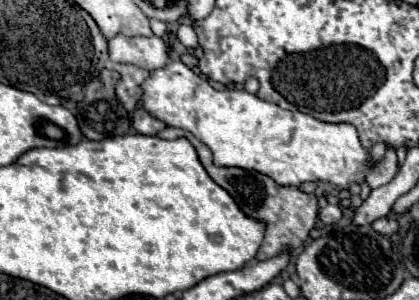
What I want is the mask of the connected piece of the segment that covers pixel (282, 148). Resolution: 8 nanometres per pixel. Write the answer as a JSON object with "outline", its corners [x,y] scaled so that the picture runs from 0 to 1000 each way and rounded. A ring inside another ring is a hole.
{"outline":[[[408,200],[394,227],[370,233],[356,267],[346,267],[337,347],[399,420],[437,427],[494,480],[508,507],[508,547],[609,567],[652,593],[666,620],[714,627],[728,607],[780,607],[809,633],[833,633],[838,613],[866,613],[871,587],[895,553],[895,540],[881,540],[881,500],[862,487],[852,433],[838,413],[766,407],[714,367],[675,367],[661,347],[632,340],[585,300],[513,300],[489,260],[427,200]]]}

